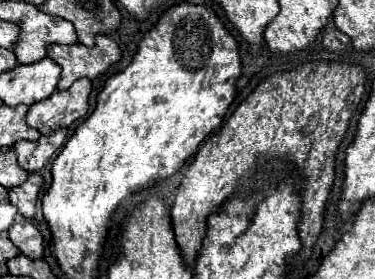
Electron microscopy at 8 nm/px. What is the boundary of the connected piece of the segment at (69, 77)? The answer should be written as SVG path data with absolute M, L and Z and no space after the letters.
M97 36L95 48L83 44L51 44L47 56L63 68L57 90L67 90L79 78L95 80L121 58L121 50L109 36Z

